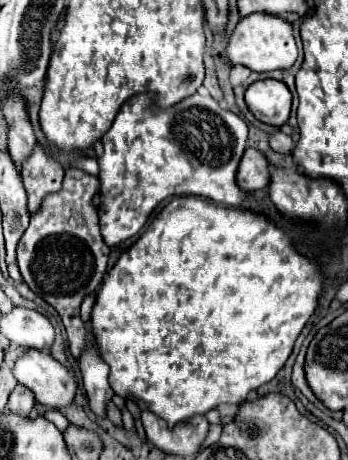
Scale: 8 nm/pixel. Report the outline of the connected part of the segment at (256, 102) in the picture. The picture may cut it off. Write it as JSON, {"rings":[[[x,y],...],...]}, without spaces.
{"rings":[[[256,80],[246,90],[246,104],[260,122],[282,126],[290,116],[292,94],[280,80]]]}

